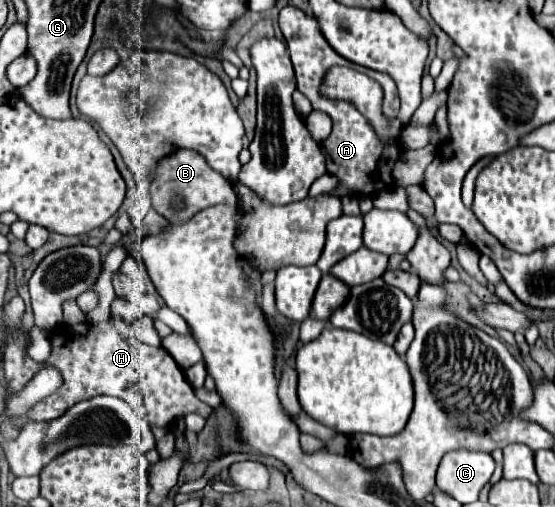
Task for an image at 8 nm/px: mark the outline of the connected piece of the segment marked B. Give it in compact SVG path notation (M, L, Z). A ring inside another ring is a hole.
M180 149L176 151L172 157L164 159L164 173L156 173L156 179L152 183L152 191L150 191L150 199L152 199L152 207L166 217L170 223L172 221L188 221L192 219L192 215L196 215L202 209L214 207L214 205L236 205L238 199L232 191L232 183L222 177L218 171L214 171L200 153L196 151L188 151L188 149ZM174 195L182 195L186 199L186 209L182 211L172 211L170 209L170 199Z

